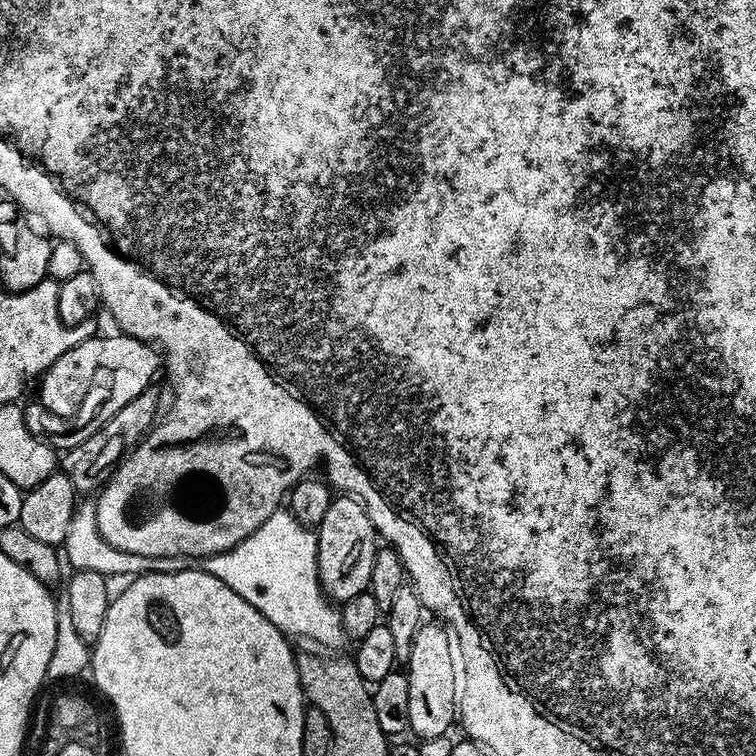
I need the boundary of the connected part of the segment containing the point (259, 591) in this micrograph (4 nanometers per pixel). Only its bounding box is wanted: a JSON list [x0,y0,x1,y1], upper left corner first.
[198,510,345,650]

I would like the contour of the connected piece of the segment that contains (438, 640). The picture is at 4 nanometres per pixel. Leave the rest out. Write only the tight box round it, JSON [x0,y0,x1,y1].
[406,624,458,741]

